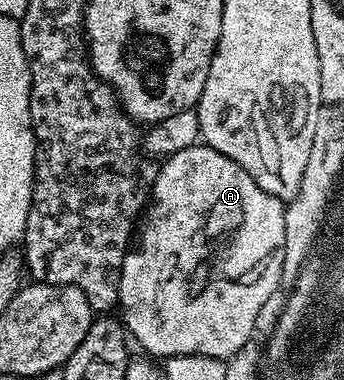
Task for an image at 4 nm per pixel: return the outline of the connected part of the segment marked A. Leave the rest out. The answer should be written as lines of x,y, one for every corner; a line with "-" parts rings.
198,145
168,156
158,166
143,222
121,266
119,307
125,310
123,323
128,334
153,357
206,355
228,361
239,353
254,338
254,327
267,297
282,286
282,214
282,200
259,189
248,170
223,153

